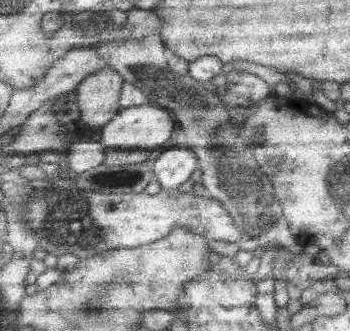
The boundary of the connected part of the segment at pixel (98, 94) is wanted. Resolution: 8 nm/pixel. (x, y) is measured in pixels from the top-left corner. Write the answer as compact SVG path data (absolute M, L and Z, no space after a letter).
M102 69L92 77L86 77L76 93L76 113L80 125L104 129L124 107L120 107L120 97L124 93L126 79L114 69Z

